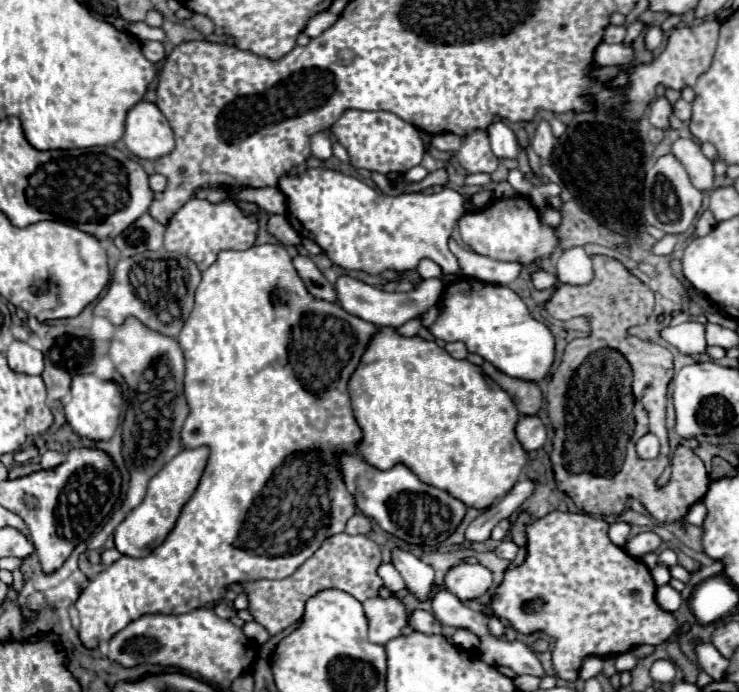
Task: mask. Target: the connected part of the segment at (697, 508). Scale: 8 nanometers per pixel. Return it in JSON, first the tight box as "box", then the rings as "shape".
{"box":[686,502,706,526],"shape":[[[696,502],[690,510],[688,510],[688,514],[686,514],[686,522],[688,524],[694,524],[694,526],[702,526],[702,522],[704,522],[704,516],[706,516],[706,508],[704,508],[704,502]]]}

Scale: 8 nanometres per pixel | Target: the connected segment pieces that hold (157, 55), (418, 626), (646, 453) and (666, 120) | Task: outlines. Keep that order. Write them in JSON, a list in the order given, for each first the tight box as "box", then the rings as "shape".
[{"box":[142,40,166,60],"shape":[[[146,40],[146,42],[142,42],[142,54],[144,54],[148,60],[164,60],[166,50],[164,50],[164,44]]]},{"box":[410,610,442,634],"shape":[[[416,610],[410,616],[410,626],[422,634],[442,634],[440,622],[430,612],[424,612],[424,610]]]},{"box":[636,434,660,458],"shape":[[[646,434],[638,440],[636,444],[636,450],[638,450],[638,456],[640,458],[656,458],[658,452],[660,452],[660,444],[658,444],[658,438],[654,434]]]},{"box":[648,98,672,130],"shape":[[[656,98],[650,104],[650,112],[648,112],[648,120],[652,126],[660,128],[660,130],[668,130],[670,128],[670,114],[672,114],[672,106],[666,98]]]}]

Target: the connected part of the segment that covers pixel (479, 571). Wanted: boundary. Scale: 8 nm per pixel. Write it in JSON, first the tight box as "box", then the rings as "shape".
{"box":[444,564,492,600],"shape":[[[458,564],[448,570],[444,586],[460,600],[474,600],[492,586],[492,572],[482,564]]]}

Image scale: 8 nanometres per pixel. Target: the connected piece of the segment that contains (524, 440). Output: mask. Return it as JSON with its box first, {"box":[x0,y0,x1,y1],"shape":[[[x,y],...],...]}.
{"box":[516,416,546,452],"shape":[[[520,416],[516,426],[516,436],[526,452],[538,450],[546,442],[546,428],[538,416]]]}

